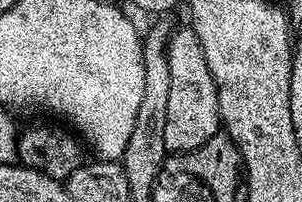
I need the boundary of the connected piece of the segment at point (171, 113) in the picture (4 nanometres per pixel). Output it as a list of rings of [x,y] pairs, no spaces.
[[[192,25],[174,29],[169,36],[167,64],[171,68],[171,92],[167,96],[167,124],[165,125],[165,148],[169,152],[197,150],[222,129],[221,113],[217,103],[217,85],[207,68],[199,36]]]

